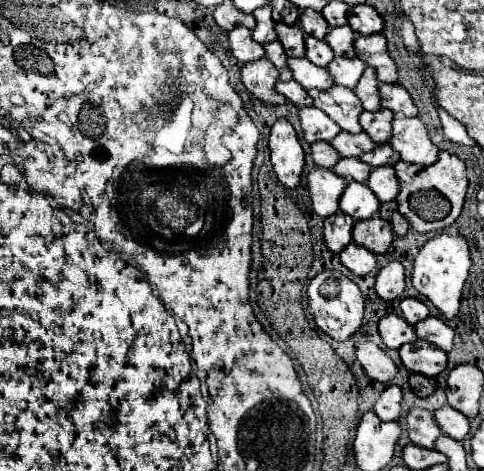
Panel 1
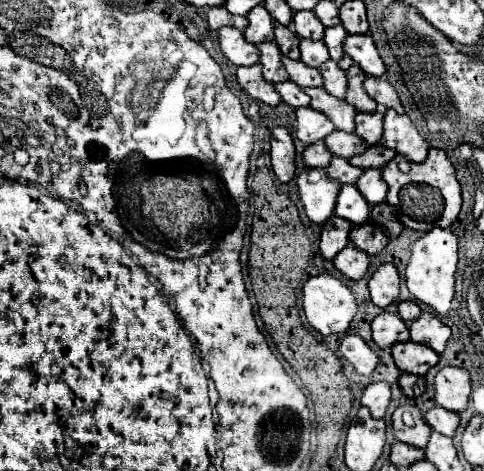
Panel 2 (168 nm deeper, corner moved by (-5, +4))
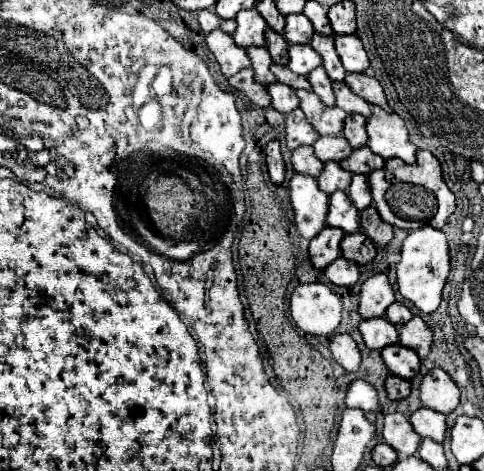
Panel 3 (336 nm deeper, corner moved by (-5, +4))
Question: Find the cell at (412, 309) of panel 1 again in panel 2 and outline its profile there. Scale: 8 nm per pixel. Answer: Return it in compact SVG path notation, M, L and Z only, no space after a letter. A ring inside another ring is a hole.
M402 301L398 305L398 315L406 321L406 323L412 323L414 319L418 319L422 315L422 309L416 301Z

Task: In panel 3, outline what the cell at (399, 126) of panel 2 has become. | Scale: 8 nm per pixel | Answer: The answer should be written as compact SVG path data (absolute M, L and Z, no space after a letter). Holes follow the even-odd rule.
M372 107L372 115L366 119L368 143L366 147L372 153L390 159L398 157L404 163L416 161L416 147L408 139L408 129L396 113L386 113L380 107Z

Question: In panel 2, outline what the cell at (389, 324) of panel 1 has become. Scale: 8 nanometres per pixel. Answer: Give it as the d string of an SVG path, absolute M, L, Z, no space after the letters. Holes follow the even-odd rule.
M384 311L372 321L372 339L378 347L392 347L394 343L408 341L408 325L394 313Z

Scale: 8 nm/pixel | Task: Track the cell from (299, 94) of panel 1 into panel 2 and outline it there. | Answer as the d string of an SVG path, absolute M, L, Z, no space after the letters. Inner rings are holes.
M292 81L278 83L276 91L284 99L284 103L288 103L292 107L306 107L306 105L310 105L310 97L296 83L292 83Z

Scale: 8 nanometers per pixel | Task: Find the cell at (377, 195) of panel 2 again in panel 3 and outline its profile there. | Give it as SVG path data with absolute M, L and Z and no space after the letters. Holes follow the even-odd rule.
M352 175L352 183L348 189L348 197L352 201L352 205L362 211L372 203L372 193L368 193L368 177L360 177L360 175Z

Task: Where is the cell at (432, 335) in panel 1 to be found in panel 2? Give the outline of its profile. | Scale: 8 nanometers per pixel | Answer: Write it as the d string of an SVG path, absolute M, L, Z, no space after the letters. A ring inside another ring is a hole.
M422 313L416 321L410 323L410 339L432 347L436 353L442 353L446 349L450 335L450 327L432 313Z

